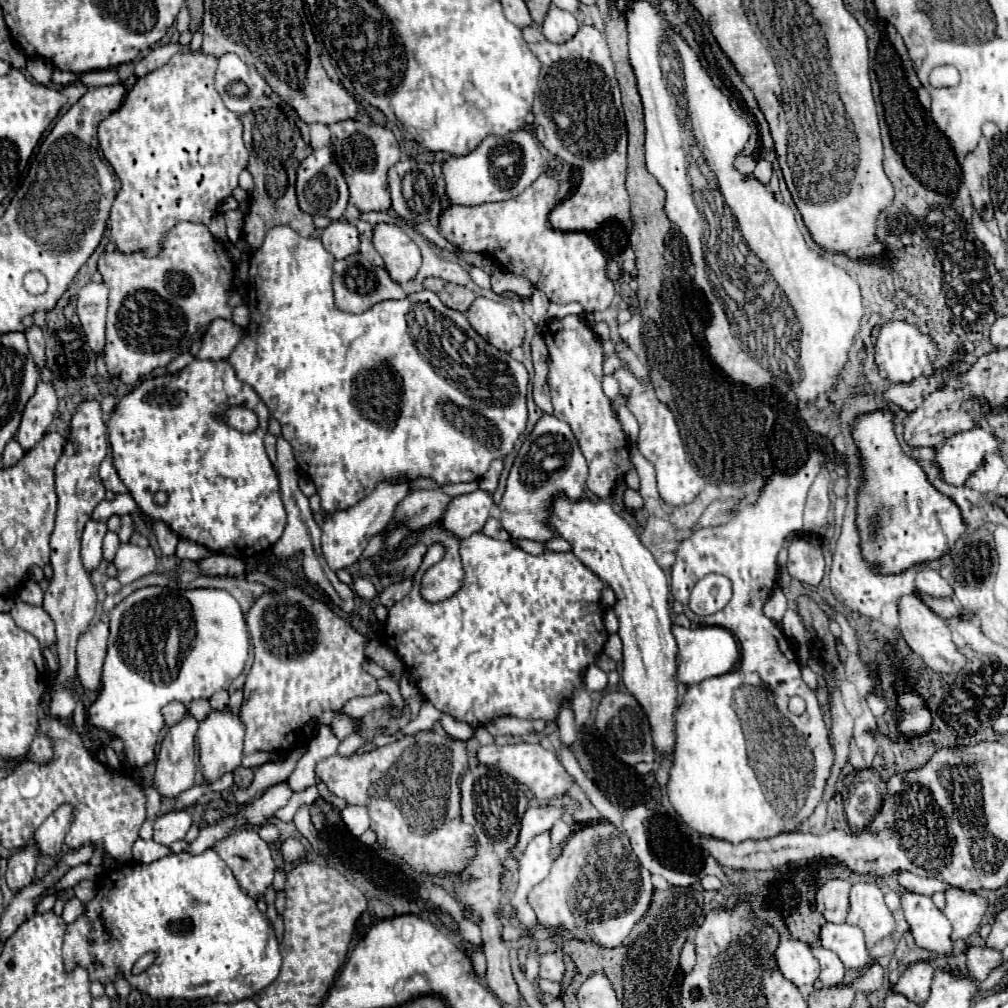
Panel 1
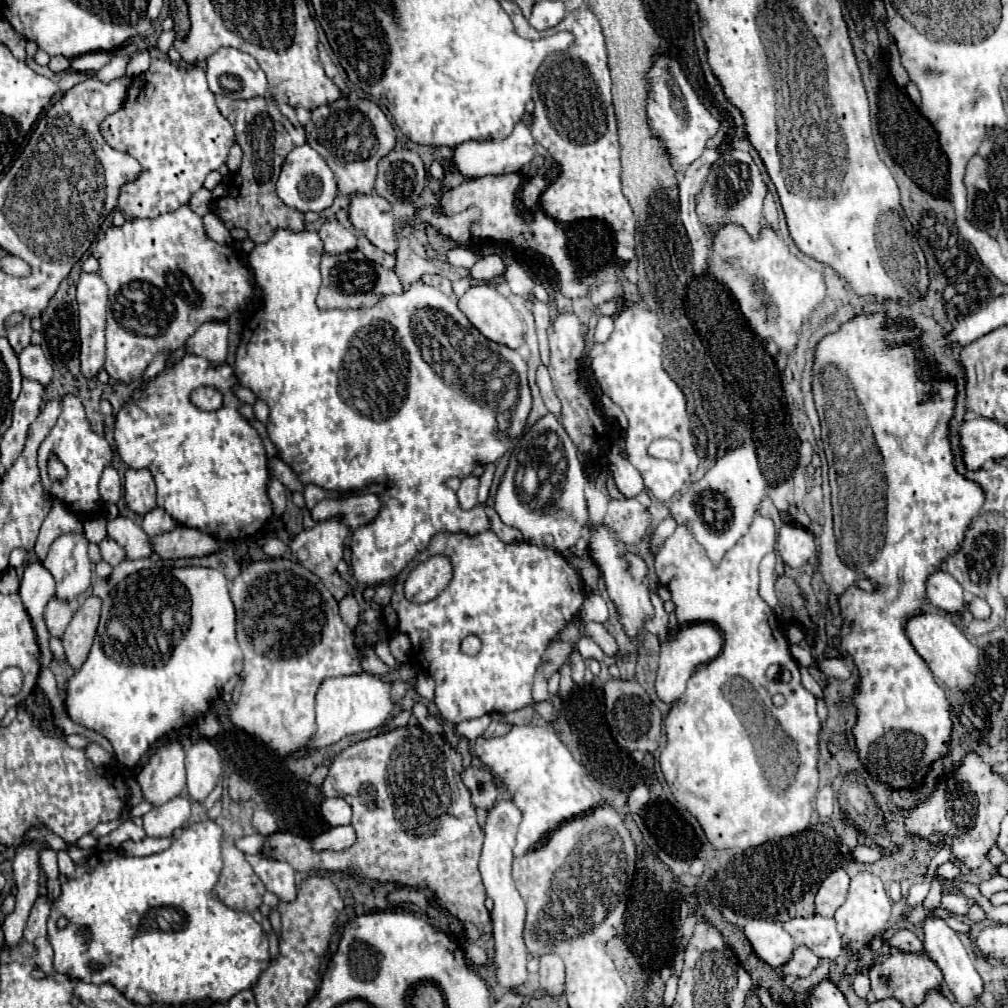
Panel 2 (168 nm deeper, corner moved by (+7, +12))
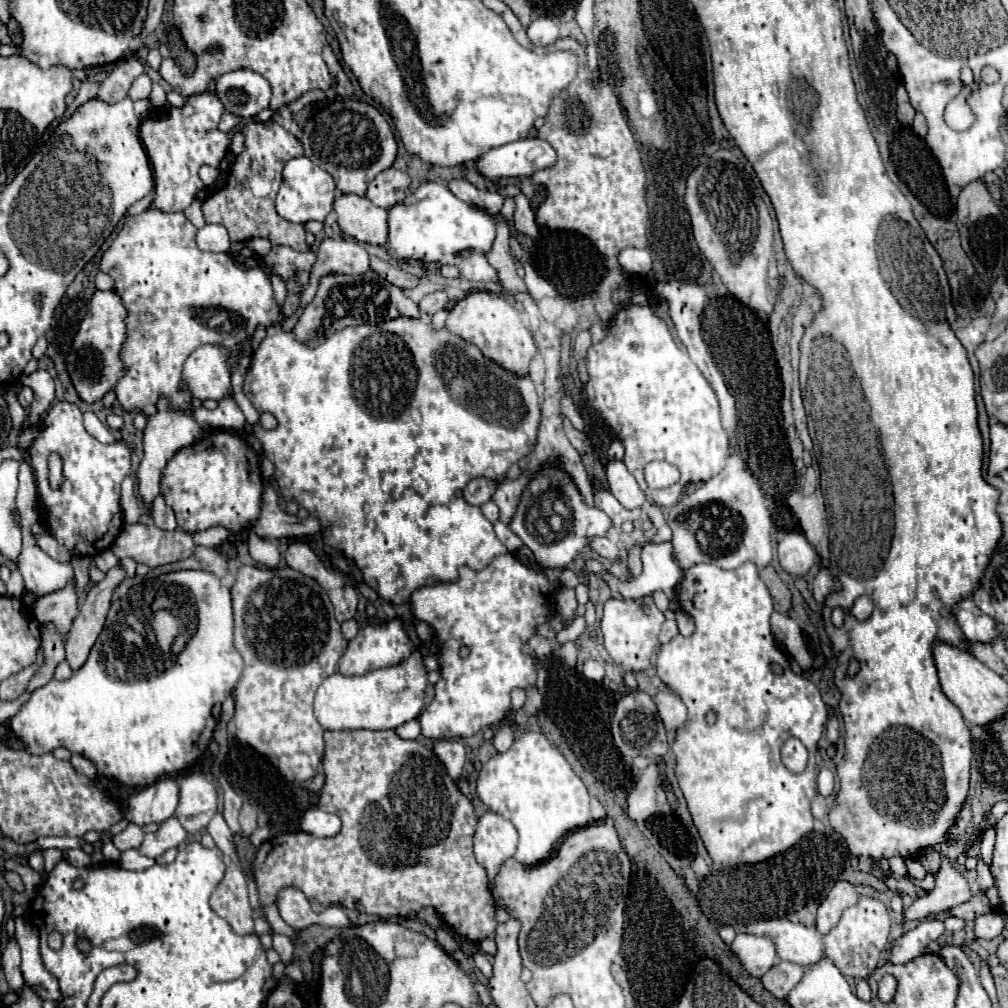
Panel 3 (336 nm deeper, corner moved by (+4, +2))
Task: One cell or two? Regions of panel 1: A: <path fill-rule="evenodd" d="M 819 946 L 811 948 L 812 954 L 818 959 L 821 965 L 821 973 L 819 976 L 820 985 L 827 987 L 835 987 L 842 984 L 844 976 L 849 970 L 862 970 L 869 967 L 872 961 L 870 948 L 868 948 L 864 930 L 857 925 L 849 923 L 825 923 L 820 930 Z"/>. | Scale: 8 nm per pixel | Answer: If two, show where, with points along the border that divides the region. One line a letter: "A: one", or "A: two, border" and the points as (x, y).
A: two, border (820, 946), (831, 950), (840, 959), (847, 971)

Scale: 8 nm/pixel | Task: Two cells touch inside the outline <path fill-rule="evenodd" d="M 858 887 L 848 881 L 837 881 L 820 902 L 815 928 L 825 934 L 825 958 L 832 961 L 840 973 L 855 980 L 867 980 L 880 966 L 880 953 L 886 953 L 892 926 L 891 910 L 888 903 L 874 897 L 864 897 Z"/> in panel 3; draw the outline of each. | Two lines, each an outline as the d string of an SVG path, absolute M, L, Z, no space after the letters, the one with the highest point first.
M837 881L834 887L827 892L825 899L820 902L816 916L815 928L820 933L828 934L844 914L844 911L858 902L861 895L858 887L851 885L848 881Z
M859 896L859 900L848 907L840 921L824 936L825 958L832 961L840 973L853 977L855 980L867 980L875 969L880 966L880 953L886 953L887 943L892 926L891 910L888 903L882 903L874 897Z

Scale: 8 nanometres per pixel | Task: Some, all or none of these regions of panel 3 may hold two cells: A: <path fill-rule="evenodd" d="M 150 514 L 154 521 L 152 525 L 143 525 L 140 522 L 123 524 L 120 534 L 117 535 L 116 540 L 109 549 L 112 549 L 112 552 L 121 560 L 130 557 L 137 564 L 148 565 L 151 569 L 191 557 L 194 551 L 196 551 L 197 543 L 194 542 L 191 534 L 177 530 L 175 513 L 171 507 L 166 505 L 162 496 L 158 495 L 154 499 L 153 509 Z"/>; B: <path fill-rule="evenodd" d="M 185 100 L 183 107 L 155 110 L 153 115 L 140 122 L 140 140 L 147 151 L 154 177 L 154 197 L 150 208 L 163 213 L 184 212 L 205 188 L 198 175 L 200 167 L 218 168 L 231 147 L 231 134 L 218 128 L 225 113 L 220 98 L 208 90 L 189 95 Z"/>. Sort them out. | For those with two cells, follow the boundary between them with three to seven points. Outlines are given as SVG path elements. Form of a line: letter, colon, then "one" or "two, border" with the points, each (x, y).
A: two, border (153, 525), (164, 530), (176, 530)
B: one

